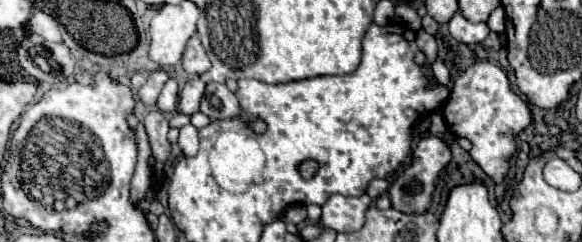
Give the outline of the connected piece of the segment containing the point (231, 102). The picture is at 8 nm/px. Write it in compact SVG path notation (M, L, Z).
M209 83L201 99L201 113L205 113L211 121L233 119L241 115L241 105L239 105L237 95L231 93L227 85Z

